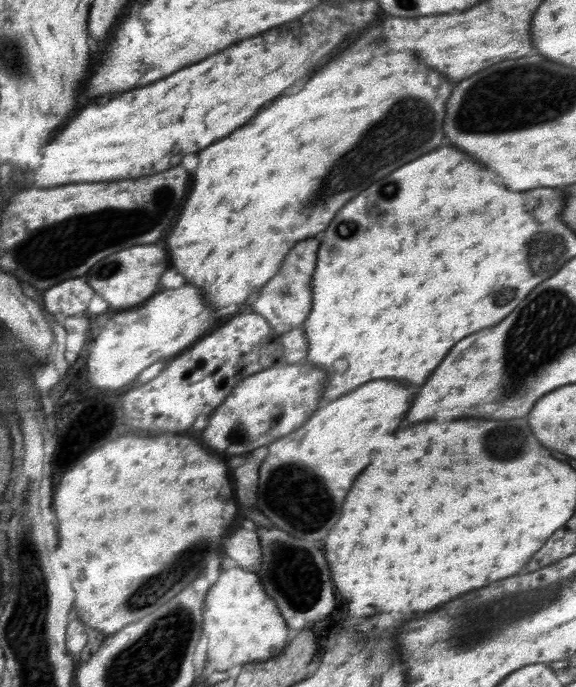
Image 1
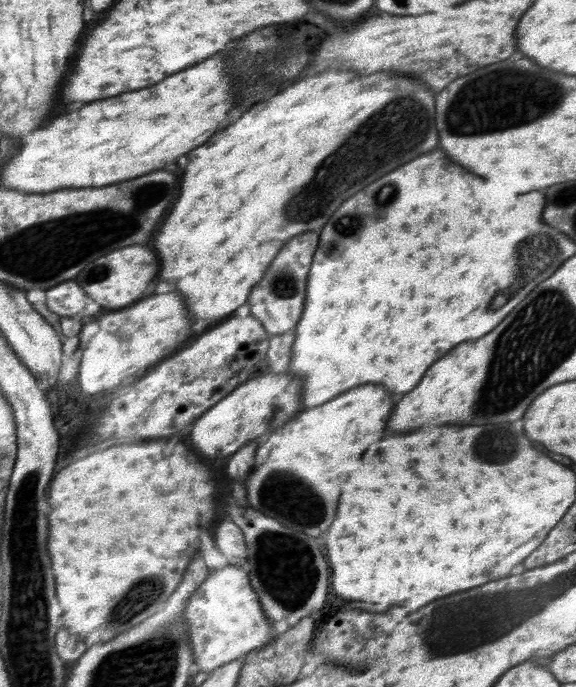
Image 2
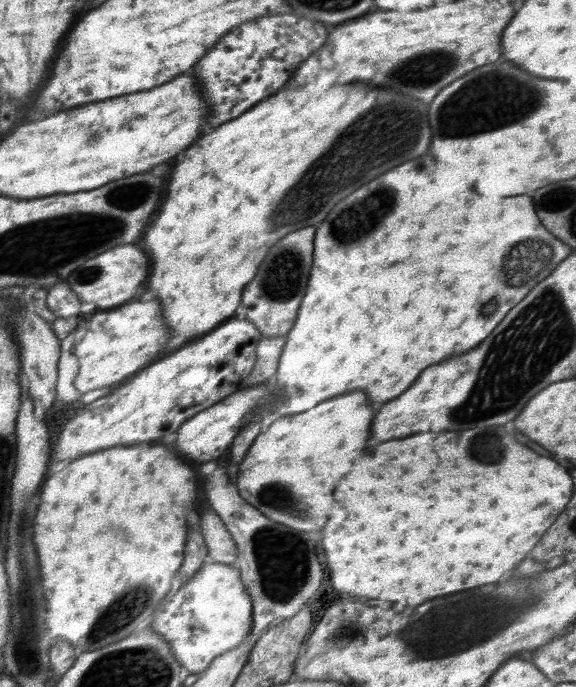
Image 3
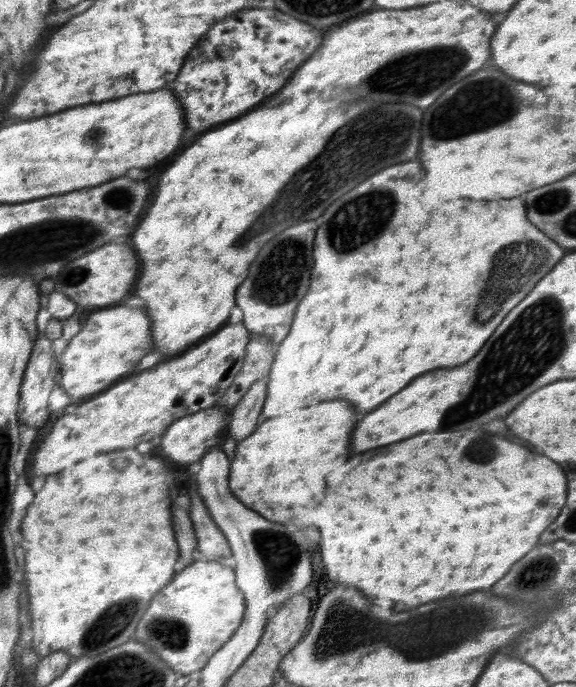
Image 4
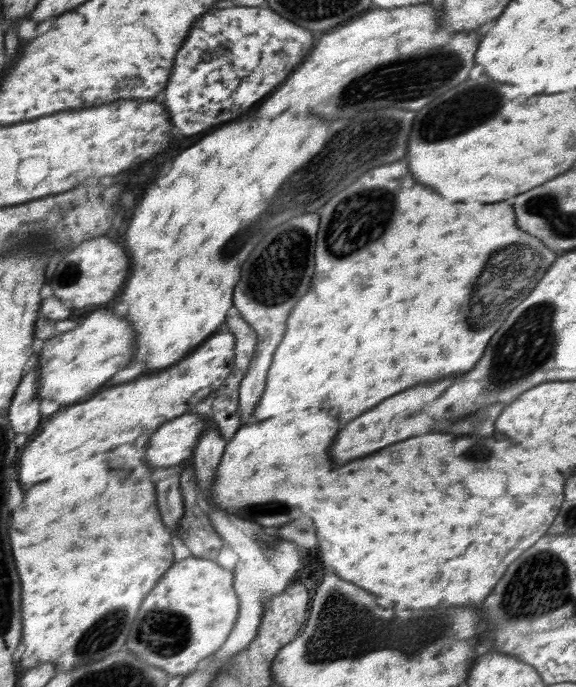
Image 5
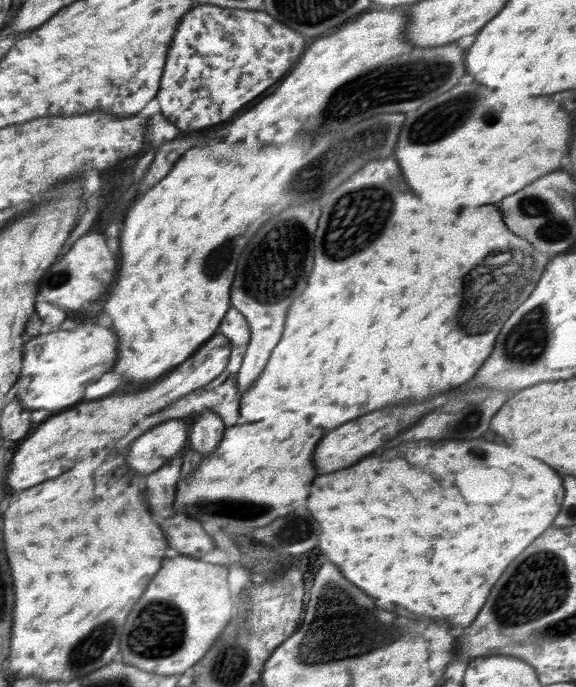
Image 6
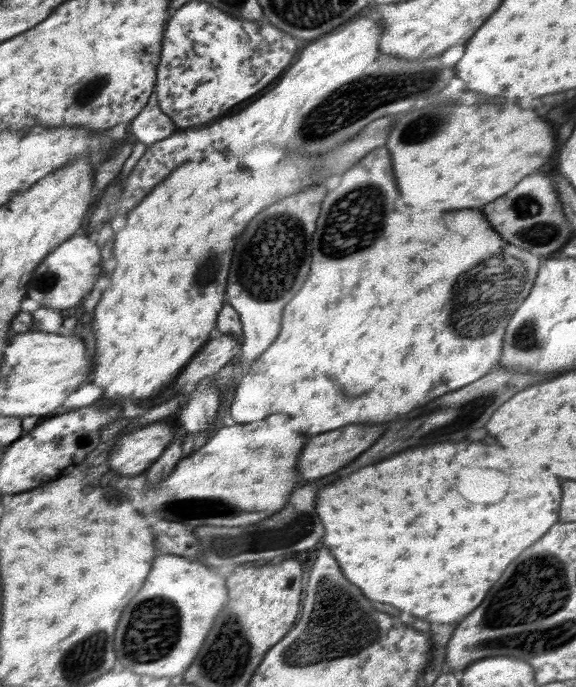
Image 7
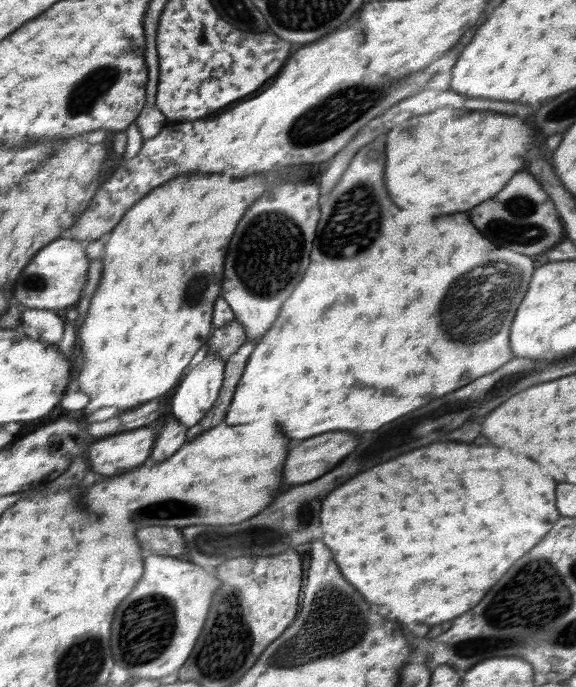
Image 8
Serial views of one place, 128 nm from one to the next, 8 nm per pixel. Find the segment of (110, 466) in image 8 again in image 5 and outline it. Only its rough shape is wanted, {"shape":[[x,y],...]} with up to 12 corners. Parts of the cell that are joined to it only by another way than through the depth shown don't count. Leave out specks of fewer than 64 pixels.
{"shape":[[186,413],[155,430],[146,449],[156,468],[191,461],[206,429]]}

